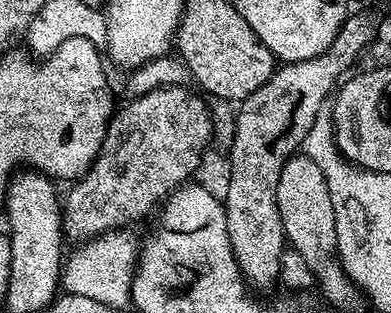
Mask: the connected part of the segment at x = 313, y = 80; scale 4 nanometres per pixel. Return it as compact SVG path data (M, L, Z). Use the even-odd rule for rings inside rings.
M340 33L329 50L325 54L318 55L316 59L283 63L269 77L269 81L265 81L265 85L253 89L253 93L249 93L249 97L245 97L238 104L239 112L233 117L234 131L229 136L229 156L232 165L229 191L221 202L225 209L225 225L229 233L233 257L237 261L239 272L252 288L271 287L279 283L281 257L285 250L283 222L277 207L281 169L287 164L288 159L302 148L309 129L313 129L313 121L317 121L317 117L324 110L323 98L327 94L330 96L336 90L337 84L344 78L343 70L360 58L359 39L360 36L355 33Z

